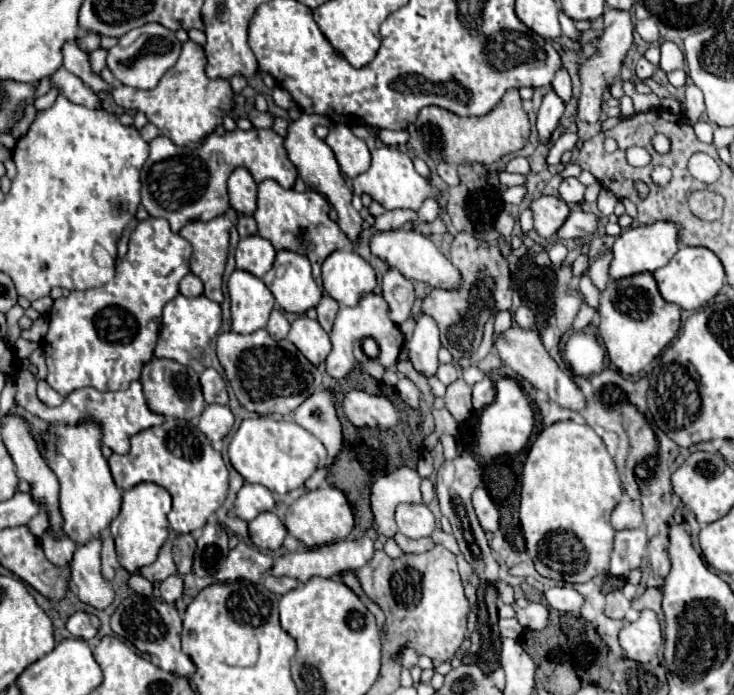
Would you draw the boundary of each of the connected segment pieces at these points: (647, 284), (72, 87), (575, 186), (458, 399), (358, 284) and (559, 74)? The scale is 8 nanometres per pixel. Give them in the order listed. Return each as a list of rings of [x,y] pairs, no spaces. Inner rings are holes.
[[[638,273],[610,281],[600,293],[600,337],[610,361],[624,375],[636,375],[676,337],[681,325],[681,308],[662,299],[652,273]]]
[[[60,67],[56,73],[50,75],[50,83],[52,87],[56,87],[60,91],[60,95],[64,95],[68,101],[72,103],[80,103],[86,105],[90,109],[100,109],[100,99],[96,93],[92,93],[88,87],[84,87],[84,83],[68,73],[64,67]]]
[[[570,177],[570,179],[564,179],[560,183],[560,197],[568,203],[568,205],[578,205],[582,203],[582,197],[584,197],[584,185],[576,179],[576,177]]]
[[[458,379],[452,385],[448,385],[444,401],[446,401],[446,409],[452,413],[452,417],[458,423],[462,423],[472,413],[472,387],[468,383],[464,383],[462,379]]]
[[[340,249],[326,257],[322,263],[324,289],[342,305],[356,305],[360,297],[376,287],[376,273],[352,249]]]
[[[562,65],[560,69],[556,69],[556,77],[554,77],[554,81],[552,81],[552,89],[554,89],[564,101],[570,99],[570,95],[572,95],[572,83],[570,83],[570,75],[568,75],[568,71],[566,71],[564,65]]]

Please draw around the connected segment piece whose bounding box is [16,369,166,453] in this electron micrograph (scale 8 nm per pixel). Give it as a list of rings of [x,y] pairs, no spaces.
[[[22,369],[20,371],[20,377],[18,377],[18,391],[16,391],[16,403],[26,409],[28,413],[32,415],[38,415],[40,419],[48,421],[48,423],[78,423],[78,421],[84,421],[84,419],[94,419],[102,425],[102,443],[108,445],[114,453],[128,453],[130,449],[130,437],[144,431],[144,429],[150,429],[150,427],[156,427],[156,425],[162,425],[166,421],[164,415],[158,415],[154,413],[146,399],[144,399],[144,391],[142,391],[142,383],[140,381],[132,381],[132,385],[124,391],[98,391],[94,387],[84,387],[84,389],[76,389],[72,391],[64,403],[60,407],[46,407],[44,403],[40,403],[40,399],[36,397],[36,379],[34,375],[28,371],[28,369]]]

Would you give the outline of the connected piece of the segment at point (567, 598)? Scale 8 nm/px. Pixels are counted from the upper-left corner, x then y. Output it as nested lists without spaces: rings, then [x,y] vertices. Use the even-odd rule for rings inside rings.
[[[550,587],[544,591],[544,599],[552,609],[568,615],[580,615],[584,603],[584,597],[574,587]]]

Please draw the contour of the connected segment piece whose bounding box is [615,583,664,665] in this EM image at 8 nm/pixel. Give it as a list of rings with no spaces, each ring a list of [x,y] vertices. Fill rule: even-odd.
[[[626,583],[615,591],[620,591],[626,599],[630,599],[630,609],[626,611],[624,619],[636,620],[620,631],[622,649],[632,661],[646,664],[654,660],[653,662],[657,661],[662,665],[664,640],[658,613],[654,613],[652,609],[634,609],[632,603],[636,601],[635,586]]]

